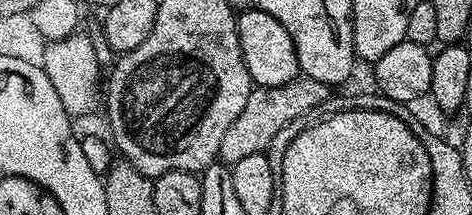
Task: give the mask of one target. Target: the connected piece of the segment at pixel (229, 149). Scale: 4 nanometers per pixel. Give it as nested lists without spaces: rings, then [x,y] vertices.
[[[303,74],[286,82],[286,86],[253,87],[250,98],[246,98],[246,106],[242,106],[242,114],[230,122],[230,130],[222,137],[219,159],[231,166],[242,162],[250,154],[267,153],[268,147],[276,144],[278,134],[282,134],[285,126],[290,126],[294,118],[302,118],[314,110],[314,106],[322,106],[322,102],[330,99],[329,85],[318,82]]]

